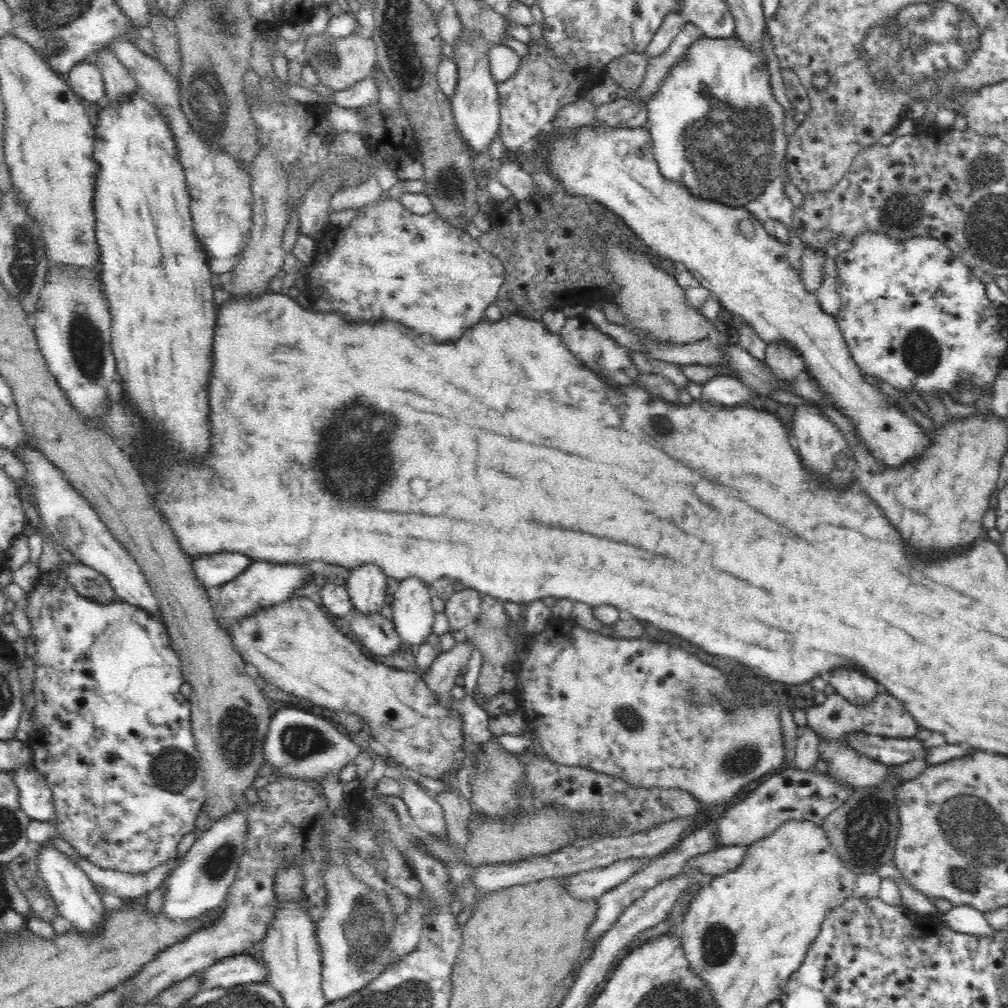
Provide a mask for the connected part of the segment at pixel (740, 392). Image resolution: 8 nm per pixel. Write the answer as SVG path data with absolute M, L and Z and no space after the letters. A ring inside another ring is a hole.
M714 375L702 382L702 396L708 401L734 406L736 403L748 403L756 395L752 389L742 384L734 376Z

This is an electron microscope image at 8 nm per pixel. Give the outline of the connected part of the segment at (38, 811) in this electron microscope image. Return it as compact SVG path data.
M35 767L20 769L16 782L20 789L20 805L24 813L38 822L55 822L56 805L54 791L50 788L45 774Z

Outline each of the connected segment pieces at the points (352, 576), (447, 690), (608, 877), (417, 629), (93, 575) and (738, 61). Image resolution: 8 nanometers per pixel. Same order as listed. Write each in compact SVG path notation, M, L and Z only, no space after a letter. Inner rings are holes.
M362 563L350 570L346 584L353 606L358 610L380 610L388 590L387 574L378 563Z
M473 627L468 630L468 633L466 641L456 642L454 648L437 657L424 678L430 694L436 697L436 703L450 713L458 711L459 706L459 702L452 694L452 688L457 685L456 677L463 667L467 667L471 654L476 648L473 641Z
M632 857L611 862L605 867L596 867L571 875L571 890L580 898L599 898L609 890L617 889L635 874L638 874L652 858Z
M408 574L406 578L400 579L391 609L392 619L403 642L410 645L425 642L436 616L434 601L431 586L423 578Z
M82 562L72 565L69 569L65 565L63 568L68 570L76 591L85 598L100 605L114 604L119 601L116 589L112 587L110 579L103 572Z
M702 31L699 38L689 44L685 54L671 64L665 71L660 89L646 102L647 125L664 176L688 184L696 195L744 209L749 202L760 198L772 178L783 168L780 162L789 145L786 110L772 93L767 60L761 48L752 47L737 33L712 37Z

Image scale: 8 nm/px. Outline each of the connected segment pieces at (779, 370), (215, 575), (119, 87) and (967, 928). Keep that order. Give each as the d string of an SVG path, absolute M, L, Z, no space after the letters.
M789 341L767 342L765 361L770 365L773 373L782 380L792 380L804 374L808 369L806 359L797 350L795 344Z
M238 552L218 553L197 561L195 573L205 588L221 587L234 582L233 580L243 575L254 564L252 557Z
M112 46L105 47L103 50L96 52L95 68L100 72L105 94L111 98L116 98L118 94L124 94L125 91L130 91L136 88L136 82L128 73L128 70L122 65L116 50Z
M962 904L953 906L947 913L943 914L946 924L966 934L988 934L992 932L991 925L984 918L984 913L973 906Z

